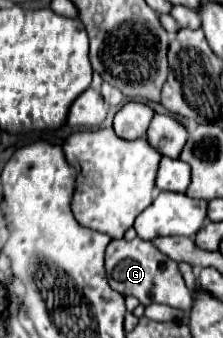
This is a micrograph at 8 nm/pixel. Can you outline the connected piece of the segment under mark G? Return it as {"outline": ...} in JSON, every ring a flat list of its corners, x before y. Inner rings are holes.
{"outline":[[138,237,132,241,114,239,106,247,106,275,114,291,118,291,124,297,134,295,142,305,164,303,182,311,188,311,192,305,192,293,178,271,178,263,162,255,150,241]]}

